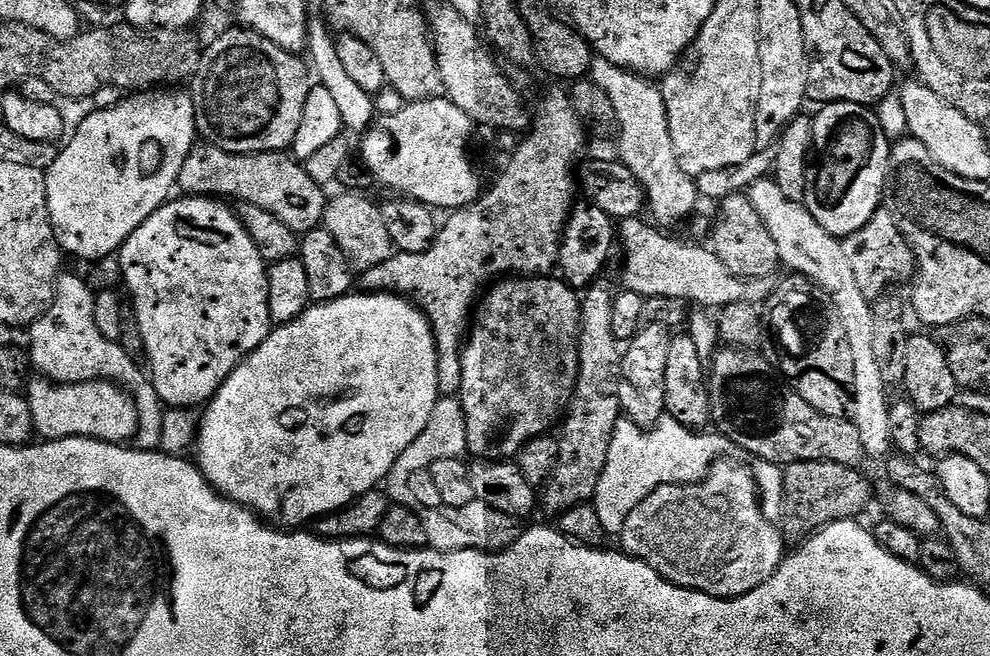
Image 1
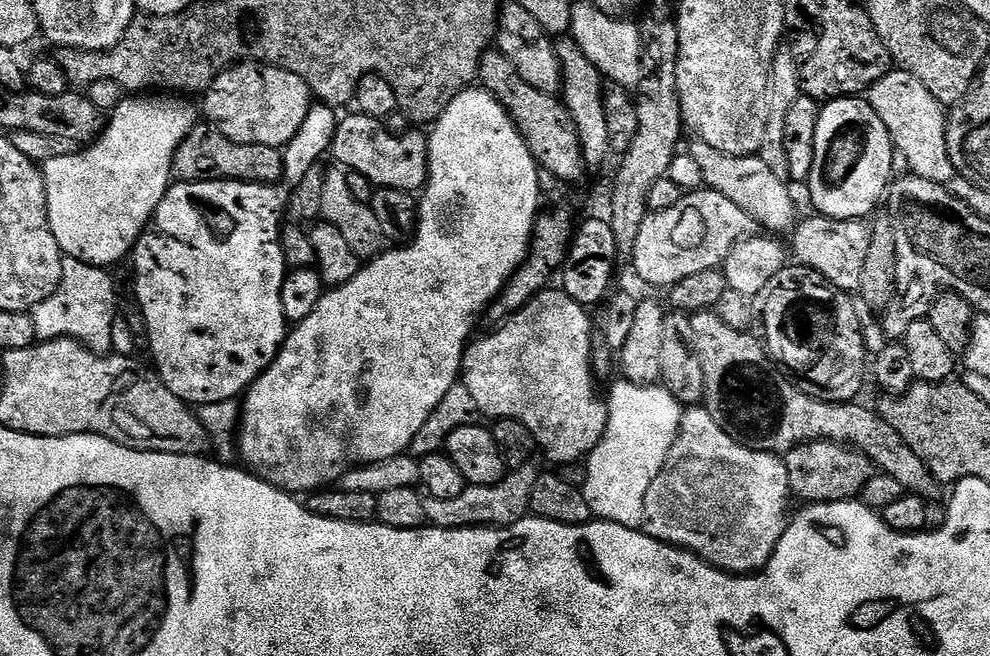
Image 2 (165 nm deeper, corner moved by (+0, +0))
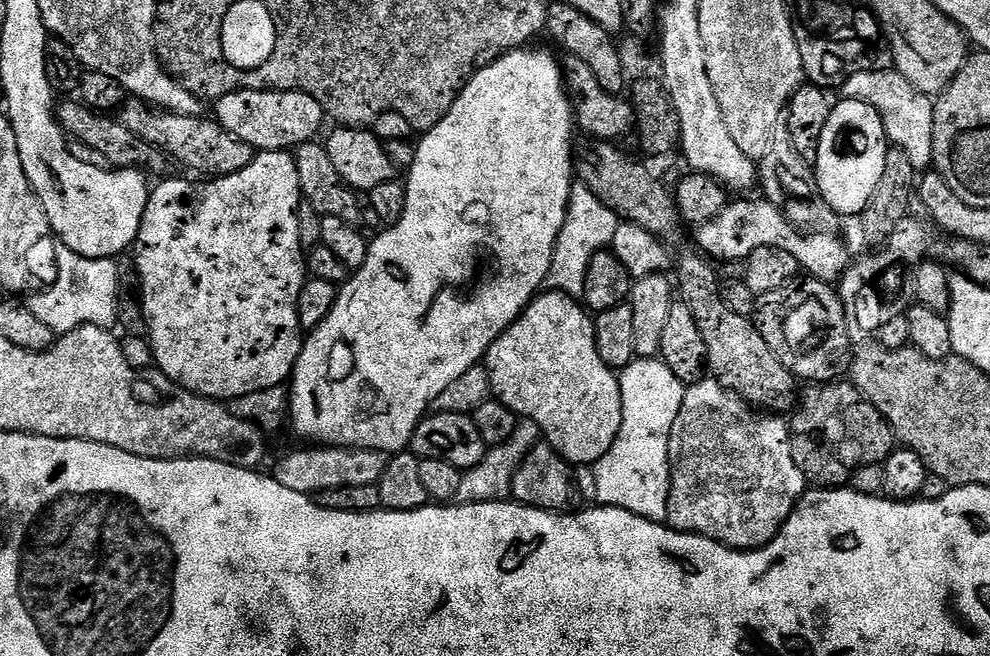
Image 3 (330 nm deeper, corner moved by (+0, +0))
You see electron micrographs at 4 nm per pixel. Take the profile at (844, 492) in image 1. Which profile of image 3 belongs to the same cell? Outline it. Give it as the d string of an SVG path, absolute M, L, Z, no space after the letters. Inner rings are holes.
M812 382L803 389L798 400L798 407L790 416L792 434L792 453L794 462L798 462L798 470L802 470L805 481L820 490L838 488L851 481L854 470L871 464L883 465L888 455L894 450L892 427L878 414L878 410L865 396L852 385L824 384L828 382Z

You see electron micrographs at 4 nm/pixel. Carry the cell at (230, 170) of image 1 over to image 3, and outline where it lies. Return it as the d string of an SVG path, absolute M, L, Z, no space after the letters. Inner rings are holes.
M132 98L119 109L118 119L122 126L126 126L126 130L155 144L175 163L177 160L190 171L201 172L201 177L204 178L238 174L238 170L246 170L246 166L250 166L257 154L256 149L242 142L242 138L234 138L234 134L227 132L215 119L204 120L203 115L178 116L174 112L153 110L147 103Z

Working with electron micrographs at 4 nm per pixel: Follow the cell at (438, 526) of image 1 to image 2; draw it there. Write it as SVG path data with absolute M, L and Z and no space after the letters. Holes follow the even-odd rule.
M535 463L523 464L520 468L511 469L505 475L502 482L498 482L489 488L469 486L458 498L428 498L425 499L426 521L433 528L509 528L511 524L517 524L525 519L532 511L532 495L534 494L534 482L542 475L541 469L535 468Z

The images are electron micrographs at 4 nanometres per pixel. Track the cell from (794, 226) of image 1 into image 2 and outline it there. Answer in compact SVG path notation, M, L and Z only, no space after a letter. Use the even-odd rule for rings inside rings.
M699 142L693 145L690 148L691 156L701 166L701 178L707 187L713 188L718 194L726 194L730 202L742 206L742 210L746 210L746 214L750 214L750 218L761 229L772 234L791 233L798 223L792 192L787 188L789 185L786 181L778 178L778 174L774 174L774 170L770 170L770 166L766 166L759 155L731 156Z

